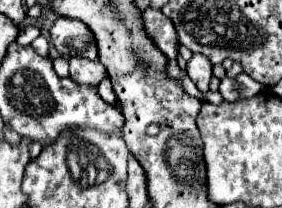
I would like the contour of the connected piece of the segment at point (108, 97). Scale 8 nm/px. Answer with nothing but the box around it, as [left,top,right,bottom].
[98,78,116,106]

